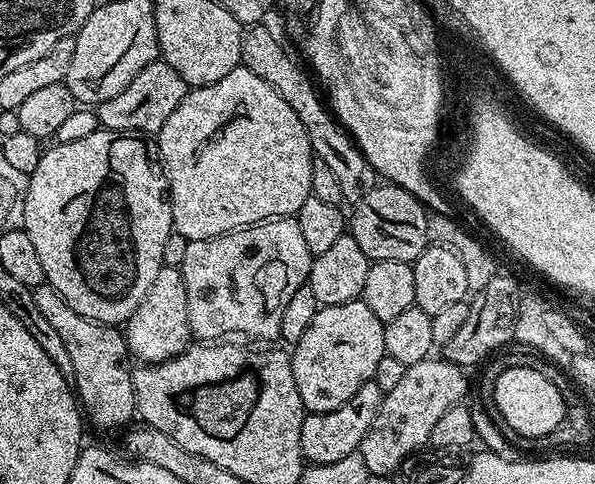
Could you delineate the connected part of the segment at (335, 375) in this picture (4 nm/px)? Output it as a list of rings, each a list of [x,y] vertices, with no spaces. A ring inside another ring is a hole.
[[[363,300],[348,302],[347,304],[335,304],[334,306],[321,306],[318,309],[315,320],[307,324],[307,332],[292,347],[291,357],[293,360],[293,371],[295,372],[295,388],[299,388],[299,400],[303,400],[306,411],[311,414],[322,414],[338,410],[359,388],[363,388],[365,382],[370,381],[379,368],[379,360],[385,354],[383,344],[383,332],[385,323],[367,308]]]

